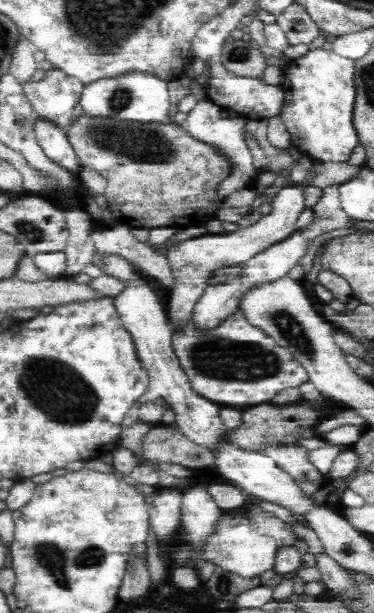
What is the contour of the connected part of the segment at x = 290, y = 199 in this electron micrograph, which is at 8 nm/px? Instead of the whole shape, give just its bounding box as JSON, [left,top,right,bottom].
[165,167,317,336]

